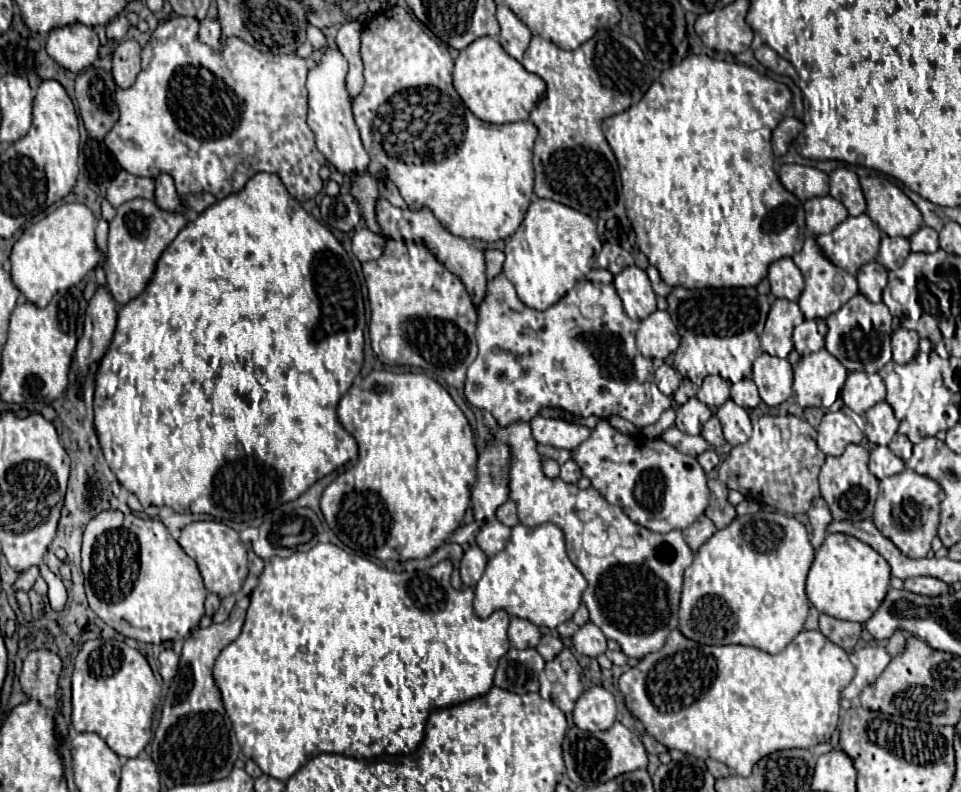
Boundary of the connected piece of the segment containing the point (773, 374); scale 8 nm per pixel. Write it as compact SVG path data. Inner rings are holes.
M762 352L754 362L754 382L768 406L780 406L792 394L790 362Z

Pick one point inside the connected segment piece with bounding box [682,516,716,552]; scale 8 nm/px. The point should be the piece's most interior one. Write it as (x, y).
(702, 529)

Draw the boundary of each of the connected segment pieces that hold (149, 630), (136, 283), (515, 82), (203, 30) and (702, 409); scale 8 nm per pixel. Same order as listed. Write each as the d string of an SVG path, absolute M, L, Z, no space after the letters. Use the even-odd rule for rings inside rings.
M116 510L96 514L84 530L82 572L88 604L96 616L138 642L184 640L204 616L208 590L200 570L160 520Z
M132 198L116 210L118 212L110 222L104 274L108 282L108 292L112 294L116 304L124 306L146 290L156 272L158 258L162 256L166 246L176 238L176 234L186 226L186 218L184 214L170 214L158 210L156 204L146 198Z
M484 36L466 46L454 60L454 88L470 108L474 116L492 124L520 122L528 120L530 110L538 102L540 94L546 90L546 82L532 72L526 72L524 66L510 58L498 40Z
M204 18L200 22L200 38L208 46L220 50L220 42L218 42L218 38L220 38L220 24L214 22L214 20L210 20L210 18Z
M690 398L684 406L676 410L676 428L688 434L700 434L706 420L712 416L710 408L698 398Z

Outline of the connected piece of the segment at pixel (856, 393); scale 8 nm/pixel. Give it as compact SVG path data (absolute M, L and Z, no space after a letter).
M866 372L848 374L846 386L842 388L844 404L852 408L856 414L864 414L868 408L882 402L884 396L886 388L878 374L866 374Z

